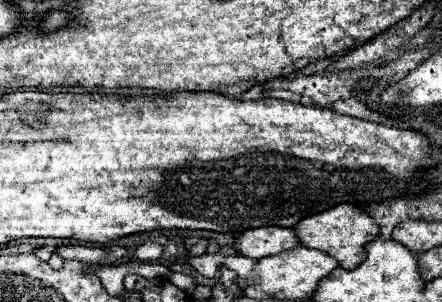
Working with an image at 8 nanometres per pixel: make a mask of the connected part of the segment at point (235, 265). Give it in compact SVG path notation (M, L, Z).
M225 256L225 264L229 264L229 268L233 272L237 272L241 284L245 284L247 280L251 280L255 276L253 272L253 266L255 266L255 260L251 258L245 258L245 256Z

